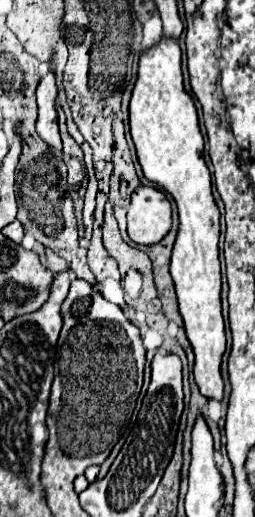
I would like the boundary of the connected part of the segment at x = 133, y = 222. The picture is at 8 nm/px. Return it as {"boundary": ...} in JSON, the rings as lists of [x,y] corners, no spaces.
{"boundary":[[[140,185],[128,205],[128,235],[134,243],[156,245],[172,227],[172,207],[166,195]]]}

